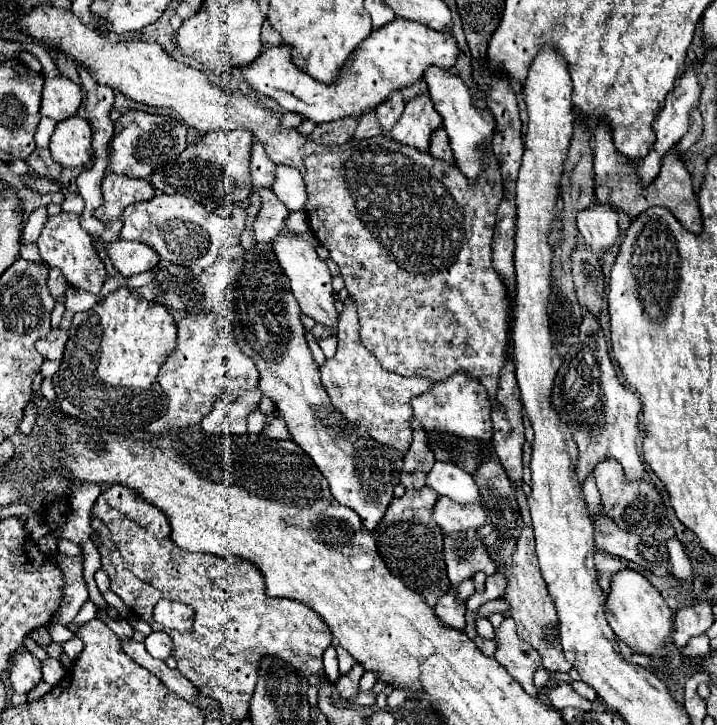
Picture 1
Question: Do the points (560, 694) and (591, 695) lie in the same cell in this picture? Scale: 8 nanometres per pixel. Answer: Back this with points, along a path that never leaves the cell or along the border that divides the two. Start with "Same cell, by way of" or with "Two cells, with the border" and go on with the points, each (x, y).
Two cells, with the border (570, 683), (574, 691), (576, 691), (576, 693), (579, 693), (582, 697), (585, 697), (588, 701), (591, 701), (593, 704)

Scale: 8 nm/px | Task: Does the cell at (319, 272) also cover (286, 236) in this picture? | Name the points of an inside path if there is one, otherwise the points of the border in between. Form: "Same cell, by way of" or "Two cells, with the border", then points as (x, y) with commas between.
Same cell, by way of (297, 259)

